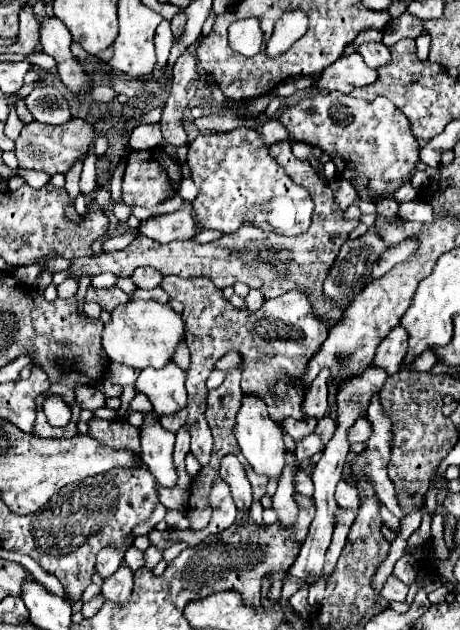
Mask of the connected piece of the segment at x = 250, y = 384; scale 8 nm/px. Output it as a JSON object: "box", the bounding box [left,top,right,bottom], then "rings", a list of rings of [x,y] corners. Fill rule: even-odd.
{"box":[160,277,328,467],"rings":[[[164,277],[160,287],[170,295],[170,299],[178,299],[184,305],[184,321],[186,321],[186,345],[190,349],[190,369],[188,369],[188,379],[186,379],[186,389],[190,389],[190,399],[184,411],[162,417],[160,425],[166,431],[178,431],[180,423],[186,421],[190,425],[190,435],[192,435],[192,445],[190,445],[190,453],[198,459],[198,463],[202,467],[206,467],[210,463],[210,451],[212,451],[212,433],[210,427],[206,423],[206,397],[208,397],[208,389],[206,389],[206,379],[214,369],[214,363],[226,355],[226,351],[238,351],[242,355],[244,361],[244,391],[256,397],[262,397],[268,405],[268,415],[282,423],[284,417],[294,417],[294,419],[304,419],[300,405],[302,405],[302,395],[304,389],[298,385],[292,385],[290,381],[296,379],[300,373],[306,371],[306,363],[308,359],[320,349],[320,345],[326,341],[328,337],[328,325],[324,323],[322,317],[316,317],[312,311],[312,303],[304,293],[298,291],[288,291],[280,297],[274,299],[266,299],[264,305],[256,311],[250,313],[246,309],[234,309],[224,297],[222,291],[214,287],[214,283],[208,277],[192,277],[192,279],[184,279],[184,277]],[[272,377],[278,377],[278,383],[270,383]]]}

